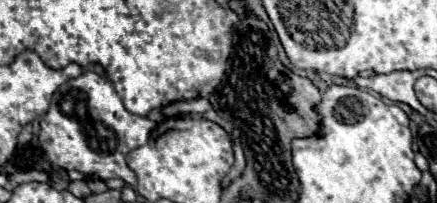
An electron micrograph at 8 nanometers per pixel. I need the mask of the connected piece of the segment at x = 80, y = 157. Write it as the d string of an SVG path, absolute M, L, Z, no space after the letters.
M84 71L80 77L68 79L56 89L52 105L40 121L38 139L48 159L66 171L76 169L86 177L96 179L120 177L136 187L136 175L126 165L126 155L132 149L146 145L154 127L156 123L148 117L132 115L124 109L122 99L106 77L94 71Z

